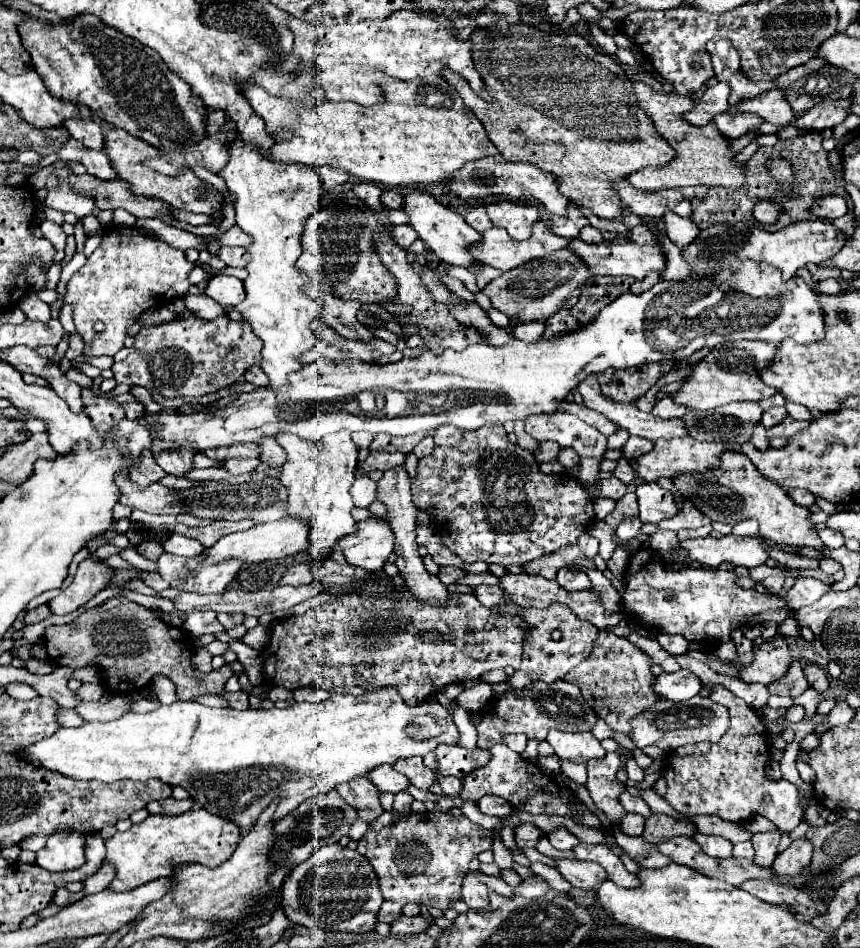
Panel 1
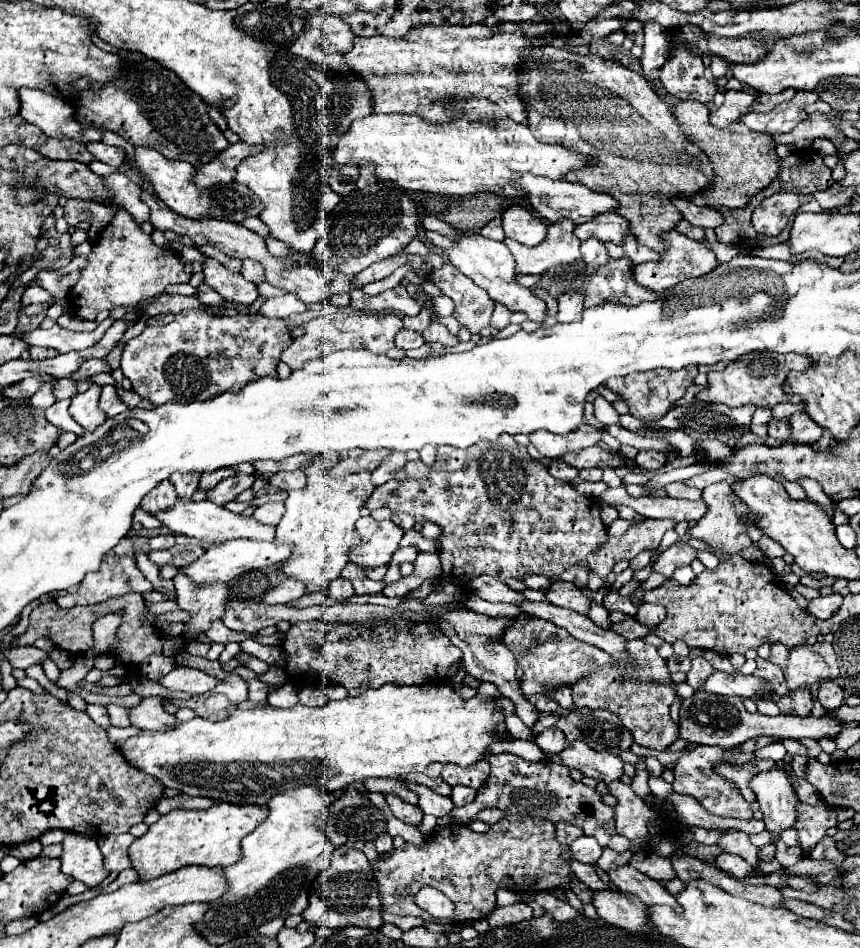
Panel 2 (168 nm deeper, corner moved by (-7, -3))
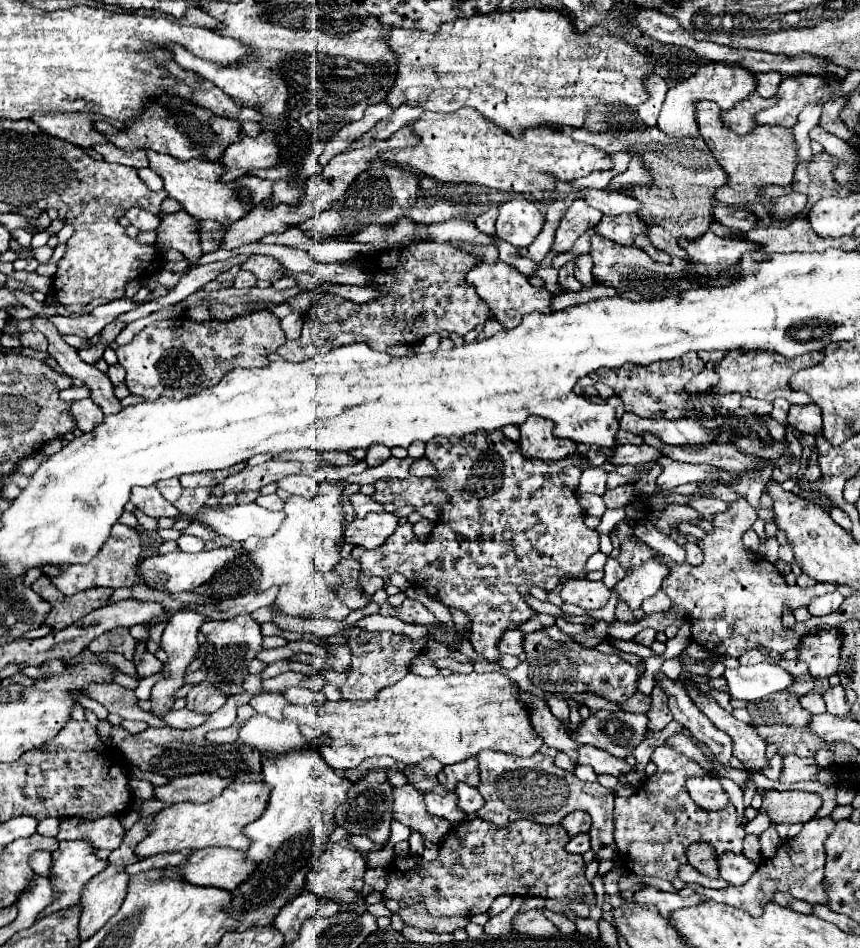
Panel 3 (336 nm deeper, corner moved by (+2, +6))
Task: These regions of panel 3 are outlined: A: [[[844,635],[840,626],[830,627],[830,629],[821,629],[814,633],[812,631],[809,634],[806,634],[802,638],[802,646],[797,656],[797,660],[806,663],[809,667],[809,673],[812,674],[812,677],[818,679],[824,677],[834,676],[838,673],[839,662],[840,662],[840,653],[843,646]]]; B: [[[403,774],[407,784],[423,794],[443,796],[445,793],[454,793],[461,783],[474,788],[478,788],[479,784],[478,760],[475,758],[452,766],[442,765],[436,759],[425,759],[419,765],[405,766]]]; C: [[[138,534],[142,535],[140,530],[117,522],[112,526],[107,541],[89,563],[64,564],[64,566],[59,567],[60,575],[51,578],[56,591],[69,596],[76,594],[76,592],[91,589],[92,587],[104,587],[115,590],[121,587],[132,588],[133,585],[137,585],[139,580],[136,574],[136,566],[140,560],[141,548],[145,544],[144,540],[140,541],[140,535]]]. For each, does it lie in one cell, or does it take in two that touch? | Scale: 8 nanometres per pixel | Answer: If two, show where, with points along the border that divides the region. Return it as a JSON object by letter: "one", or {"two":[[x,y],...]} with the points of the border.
{"A":"one","B":{"two":[[445,766],[439,771],[437,781],[446,792]]},"C":"one"}

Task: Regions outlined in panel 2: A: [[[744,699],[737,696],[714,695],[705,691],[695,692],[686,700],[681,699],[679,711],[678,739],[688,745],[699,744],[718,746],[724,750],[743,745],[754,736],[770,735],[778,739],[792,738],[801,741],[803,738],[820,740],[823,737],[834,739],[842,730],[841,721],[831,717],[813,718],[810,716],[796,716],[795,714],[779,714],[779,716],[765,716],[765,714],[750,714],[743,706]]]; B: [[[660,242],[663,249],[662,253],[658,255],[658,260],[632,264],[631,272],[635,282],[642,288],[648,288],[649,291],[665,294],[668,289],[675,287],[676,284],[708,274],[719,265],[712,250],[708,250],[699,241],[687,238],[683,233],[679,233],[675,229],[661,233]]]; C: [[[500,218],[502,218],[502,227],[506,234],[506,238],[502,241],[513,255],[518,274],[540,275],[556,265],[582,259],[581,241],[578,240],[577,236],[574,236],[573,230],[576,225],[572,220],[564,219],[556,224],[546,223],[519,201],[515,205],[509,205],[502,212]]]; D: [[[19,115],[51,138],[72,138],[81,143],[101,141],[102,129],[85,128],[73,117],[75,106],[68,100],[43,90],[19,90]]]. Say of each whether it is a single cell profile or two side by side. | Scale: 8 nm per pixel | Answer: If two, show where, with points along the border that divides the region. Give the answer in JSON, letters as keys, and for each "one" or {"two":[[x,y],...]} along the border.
{"A":"one","B":"one","C":{"two":[[548,223],[544,237],[535,245],[525,245],[515,239],[506,237]]},"D":"one"}

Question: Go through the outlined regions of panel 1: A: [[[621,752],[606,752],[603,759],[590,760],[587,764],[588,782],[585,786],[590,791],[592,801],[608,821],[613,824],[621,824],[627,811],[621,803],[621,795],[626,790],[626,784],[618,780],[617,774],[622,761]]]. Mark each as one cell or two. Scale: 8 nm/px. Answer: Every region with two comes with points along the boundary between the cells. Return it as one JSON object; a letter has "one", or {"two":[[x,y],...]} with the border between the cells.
{"A":"one"}

